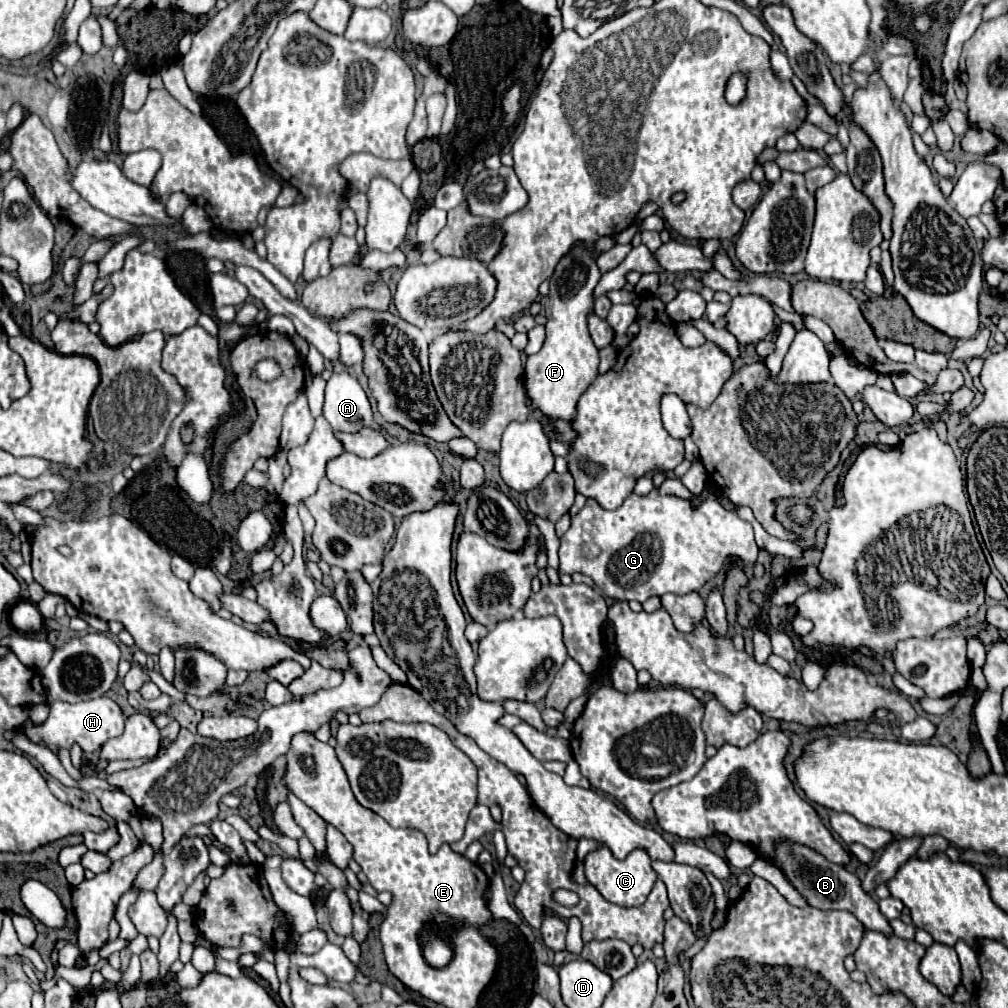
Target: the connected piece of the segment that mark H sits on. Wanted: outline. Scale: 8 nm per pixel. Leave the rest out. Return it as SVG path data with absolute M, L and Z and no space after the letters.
M107 696L95 698L95 700L83 700L79 704L69 702L51 702L51 710L45 722L33 724L33 720L25 720L21 724L21 732L35 744L49 748L53 754L57 754L59 748L69 750L73 744L79 744L83 752L95 752L99 750L109 738L115 738L123 732L125 716L121 708Z

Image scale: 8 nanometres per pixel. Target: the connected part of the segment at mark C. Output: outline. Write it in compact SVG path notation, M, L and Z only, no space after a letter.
M601 846L585 856L585 876L587 876L589 884L593 884L607 902L613 902L613 904L625 906L625 908L643 904L657 880L657 874L651 868L651 858L645 850L633 850L625 860L617 860L617 858L613 858L613 854L607 846Z

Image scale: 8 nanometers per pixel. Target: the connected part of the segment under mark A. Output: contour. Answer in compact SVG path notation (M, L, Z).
M333 372L329 378L323 416L337 432L357 432L365 426L373 426L369 398L349 372Z

